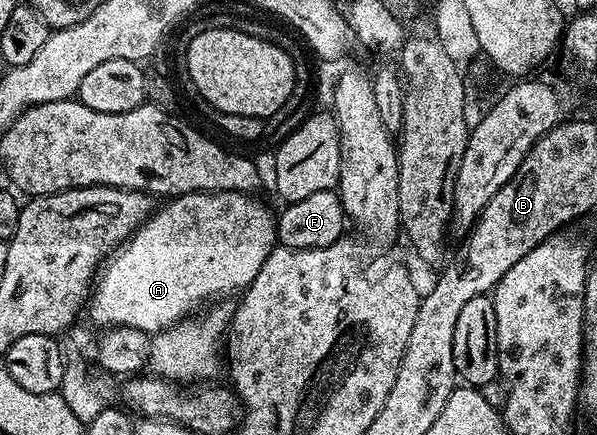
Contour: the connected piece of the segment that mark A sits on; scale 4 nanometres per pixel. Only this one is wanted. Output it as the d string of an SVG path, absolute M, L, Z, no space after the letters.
M236 191L184 193L167 200L170 202L163 209L155 208L129 241L111 253L101 266L88 302L91 319L101 327L123 325L153 335L197 314L207 303L226 299L222 297L237 289L249 290L252 279L264 267L264 259L278 245L275 214L254 199Z

